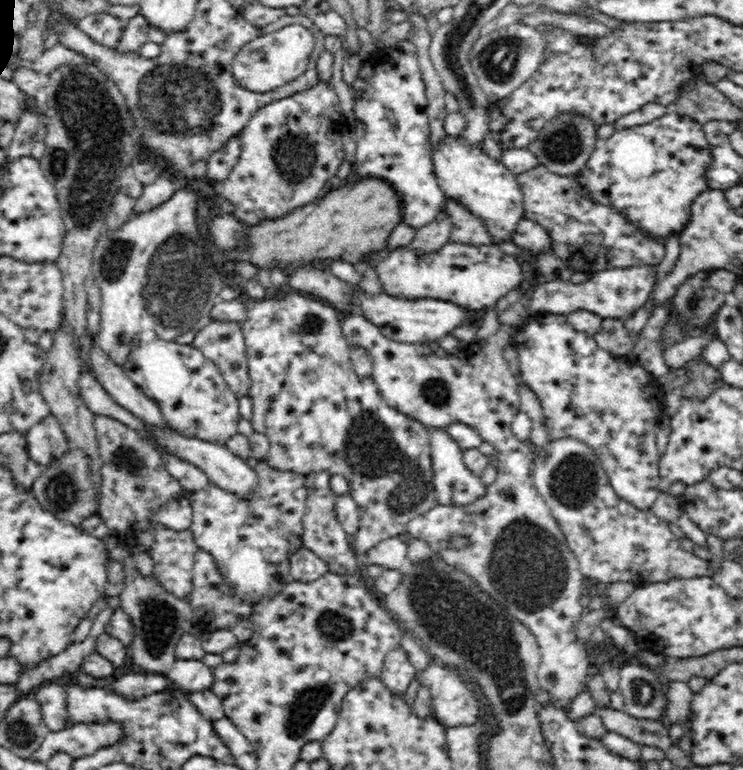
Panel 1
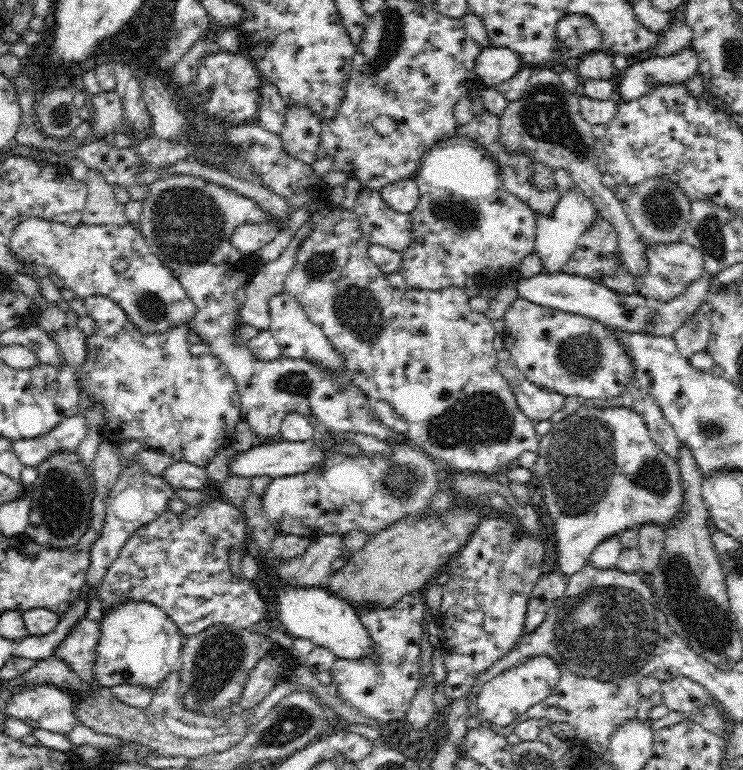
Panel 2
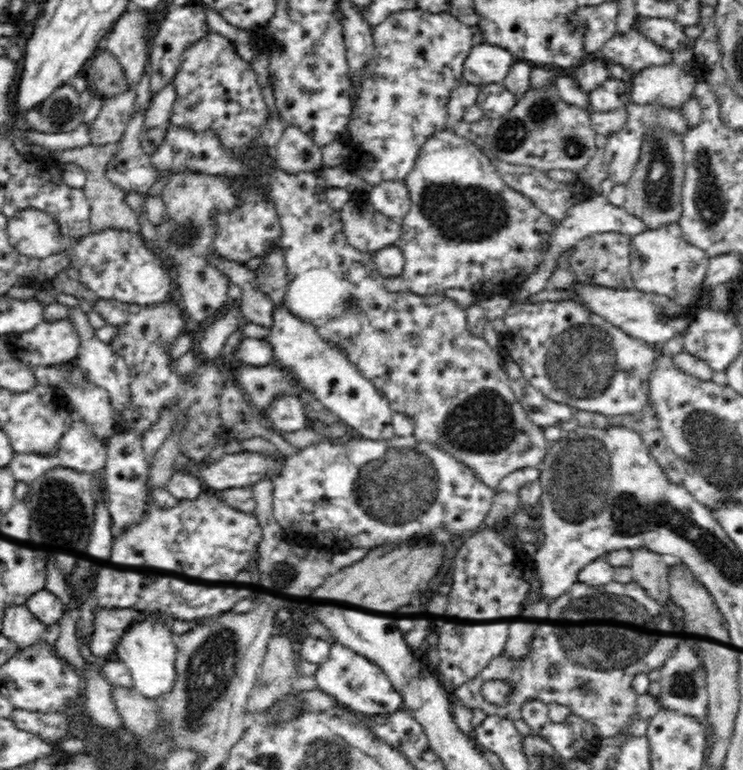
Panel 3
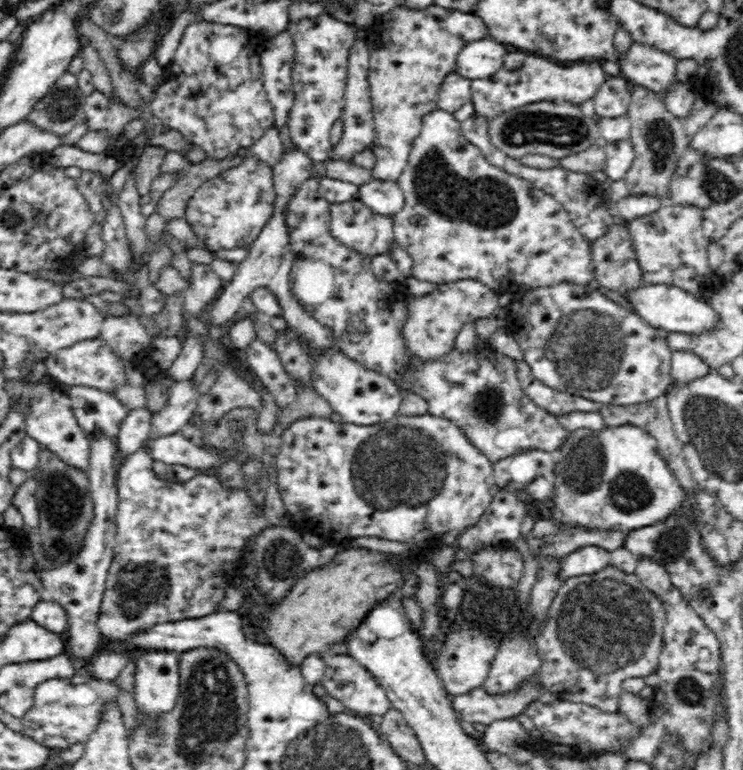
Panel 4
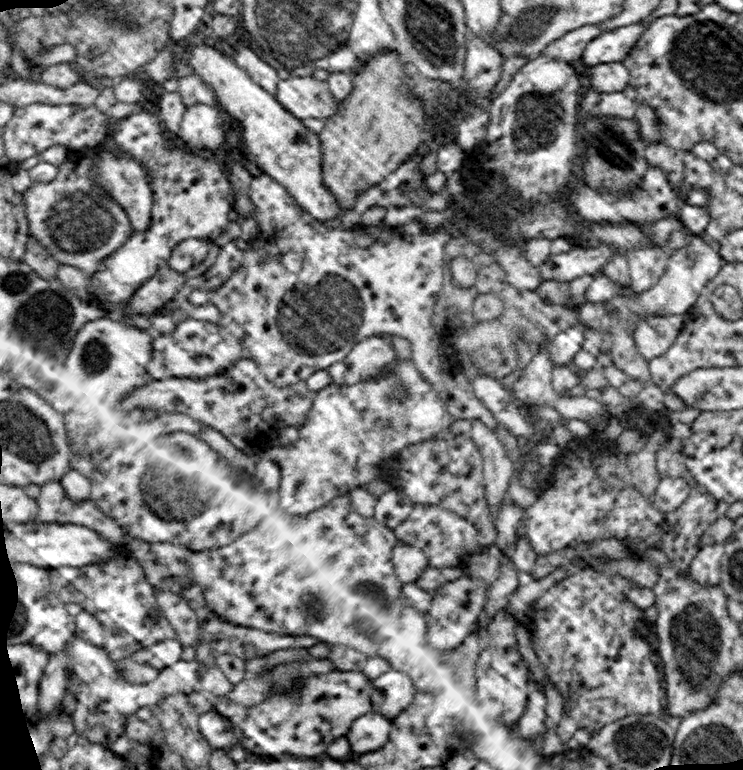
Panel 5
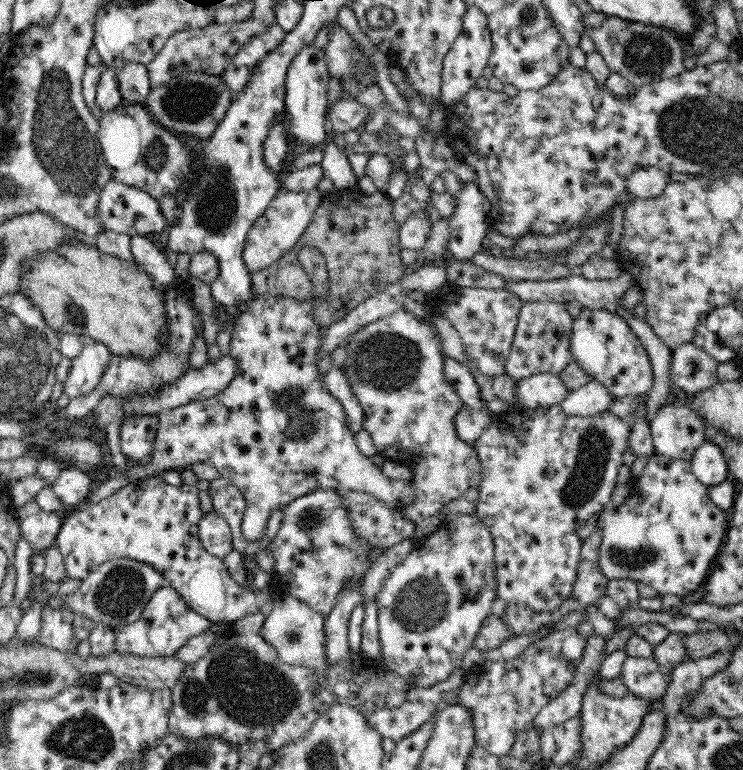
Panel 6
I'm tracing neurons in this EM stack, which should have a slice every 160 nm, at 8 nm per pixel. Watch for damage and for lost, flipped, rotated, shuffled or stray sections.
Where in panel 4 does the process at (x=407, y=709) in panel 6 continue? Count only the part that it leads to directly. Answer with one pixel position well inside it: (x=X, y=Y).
(x=739, y=303)

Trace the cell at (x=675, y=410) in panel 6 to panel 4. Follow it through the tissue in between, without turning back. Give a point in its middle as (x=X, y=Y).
(x=455, y=91)

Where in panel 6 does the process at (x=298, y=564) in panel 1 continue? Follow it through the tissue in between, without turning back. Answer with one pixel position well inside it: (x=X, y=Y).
(x=541, y=390)

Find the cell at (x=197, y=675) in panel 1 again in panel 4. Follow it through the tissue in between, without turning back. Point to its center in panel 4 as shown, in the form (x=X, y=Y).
(x=481, y=59)

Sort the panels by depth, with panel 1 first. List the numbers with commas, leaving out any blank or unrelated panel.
1, 2, 3, 4, 5, 6

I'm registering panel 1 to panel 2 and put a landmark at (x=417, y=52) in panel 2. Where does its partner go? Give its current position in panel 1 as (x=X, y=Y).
(x=275, y=707)

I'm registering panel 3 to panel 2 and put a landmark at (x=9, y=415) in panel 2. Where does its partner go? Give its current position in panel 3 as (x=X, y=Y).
(x=7, y=428)

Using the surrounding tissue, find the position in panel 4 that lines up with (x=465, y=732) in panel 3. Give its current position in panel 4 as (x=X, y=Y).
(x=464, y=740)

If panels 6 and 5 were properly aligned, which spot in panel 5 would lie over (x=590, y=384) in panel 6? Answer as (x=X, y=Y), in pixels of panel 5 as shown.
(x=420, y=594)

